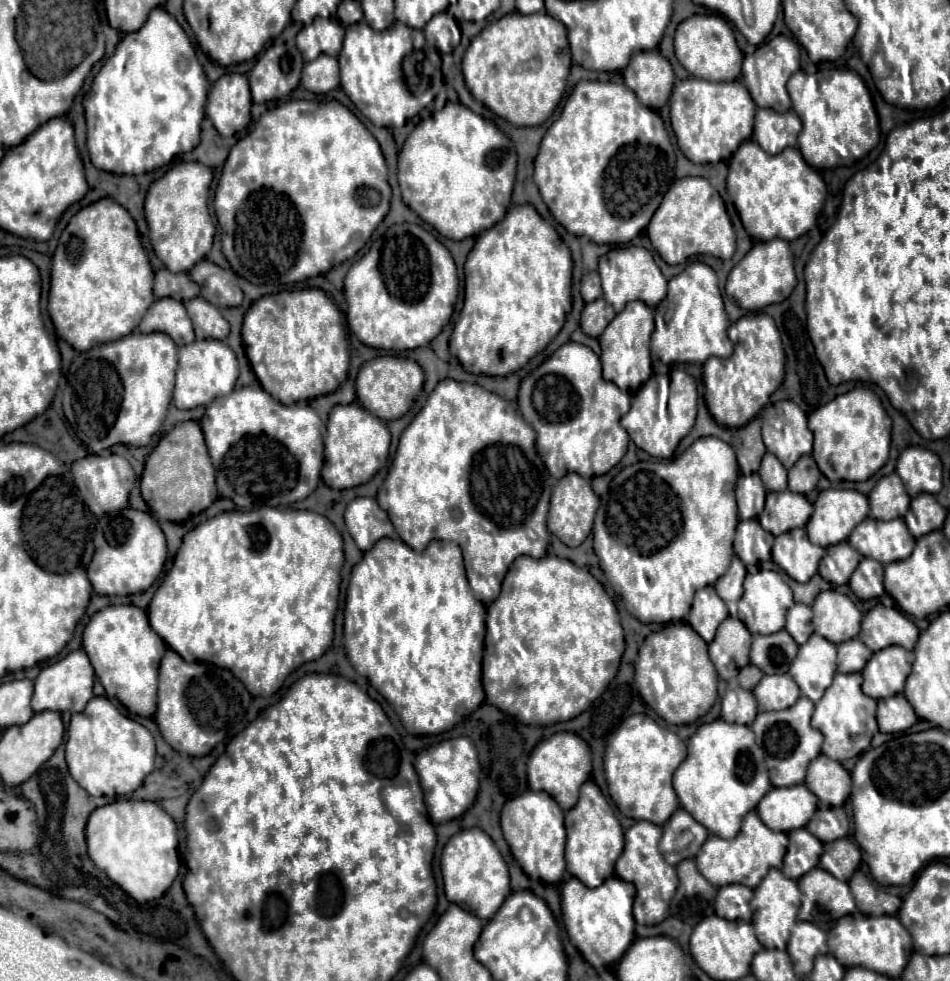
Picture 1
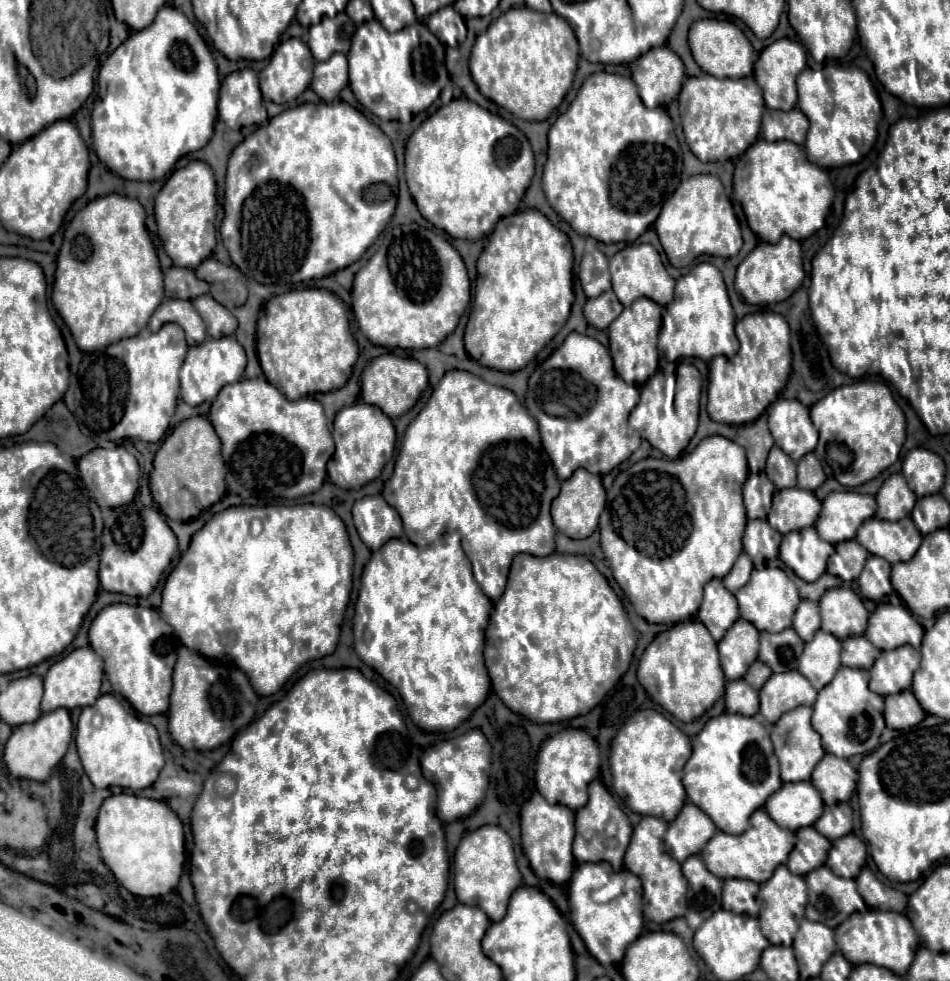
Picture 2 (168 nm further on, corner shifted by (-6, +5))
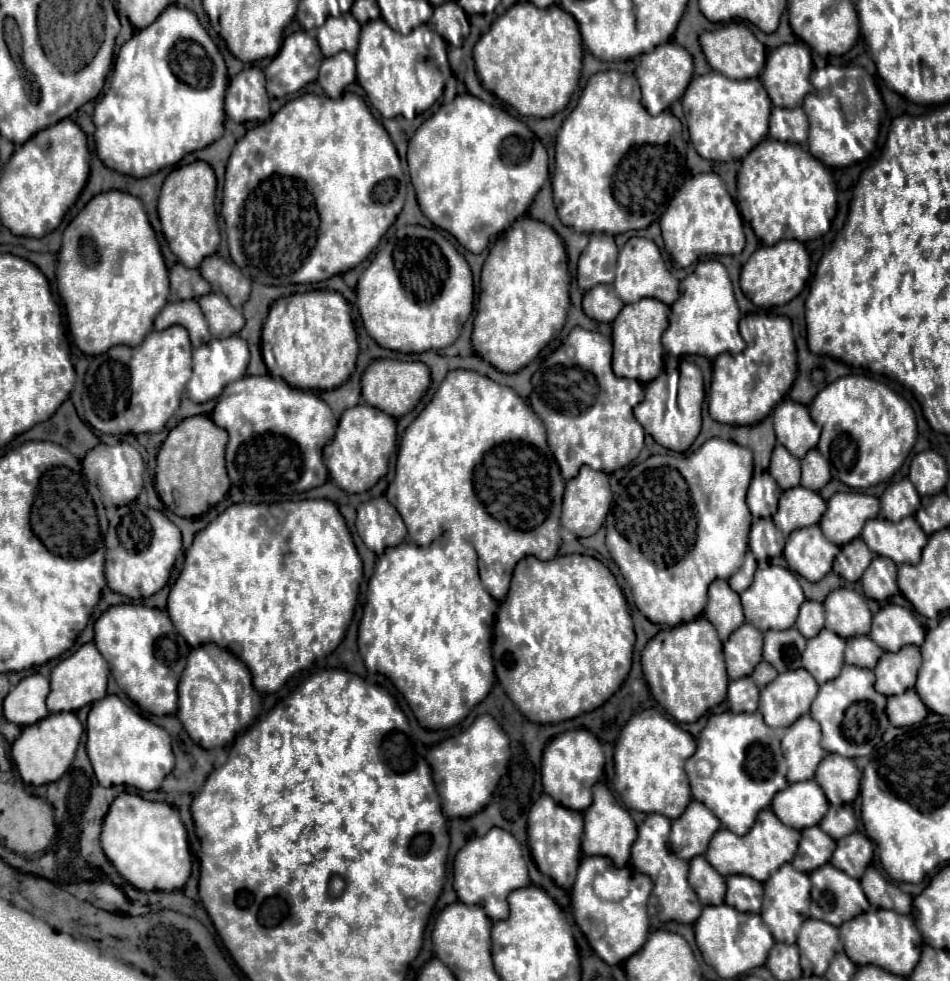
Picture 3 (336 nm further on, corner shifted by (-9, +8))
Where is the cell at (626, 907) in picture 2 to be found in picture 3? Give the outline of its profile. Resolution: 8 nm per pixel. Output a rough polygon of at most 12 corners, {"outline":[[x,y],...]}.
{"outline":[[584,857],[572,887],[578,927],[608,965],[648,937],[652,879],[634,871],[628,895],[594,895],[604,857]]}

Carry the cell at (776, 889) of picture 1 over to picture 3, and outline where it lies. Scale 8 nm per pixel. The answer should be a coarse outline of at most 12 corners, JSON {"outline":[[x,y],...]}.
{"outline":[[784,863],[764,883],[762,919],[792,945],[810,917],[810,877]]}

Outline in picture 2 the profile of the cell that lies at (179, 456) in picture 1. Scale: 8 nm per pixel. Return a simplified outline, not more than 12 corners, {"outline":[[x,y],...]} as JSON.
{"outline":[[183,420],[149,474],[159,510],[191,520],[225,494],[221,442]]}

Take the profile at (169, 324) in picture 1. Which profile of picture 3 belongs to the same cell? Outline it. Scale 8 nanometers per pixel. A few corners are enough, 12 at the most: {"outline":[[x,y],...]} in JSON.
{"outline":[[194,299],[168,303],[154,329],[182,325],[194,347],[212,339]]}

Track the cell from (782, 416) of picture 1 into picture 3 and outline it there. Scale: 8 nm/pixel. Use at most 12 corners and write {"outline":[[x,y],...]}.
{"outline":[[792,399],[774,409],[778,443],[798,459],[814,449],[820,427]]}

